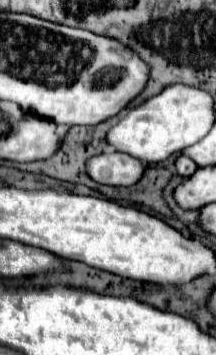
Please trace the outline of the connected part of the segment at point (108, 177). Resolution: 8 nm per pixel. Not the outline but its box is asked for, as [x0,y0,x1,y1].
[87,153,143,185]

